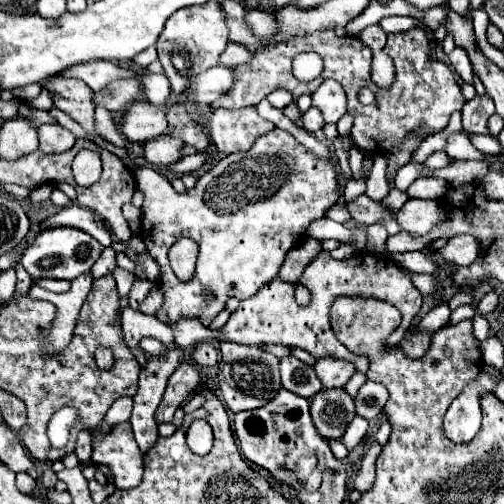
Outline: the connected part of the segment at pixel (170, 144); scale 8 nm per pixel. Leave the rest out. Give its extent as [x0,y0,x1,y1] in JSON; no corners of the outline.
[144,136,184,168]

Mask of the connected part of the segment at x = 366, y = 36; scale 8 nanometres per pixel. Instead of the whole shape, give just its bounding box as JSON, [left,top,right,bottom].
[358,24,386,52]

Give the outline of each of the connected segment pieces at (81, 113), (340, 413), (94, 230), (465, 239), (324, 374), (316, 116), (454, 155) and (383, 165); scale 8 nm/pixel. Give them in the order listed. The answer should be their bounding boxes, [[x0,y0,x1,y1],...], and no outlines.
[[40,76,96,134],[310,390,356,440],[40,204,112,246],[440,236,476,266],[316,358,356,388],[302,108,324,132],[444,132,490,160],[365,155,390,201]]

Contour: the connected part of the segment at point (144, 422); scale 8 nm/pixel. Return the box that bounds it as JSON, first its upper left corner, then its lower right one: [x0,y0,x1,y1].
[132,346,182,454]

